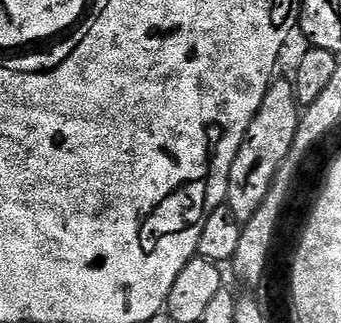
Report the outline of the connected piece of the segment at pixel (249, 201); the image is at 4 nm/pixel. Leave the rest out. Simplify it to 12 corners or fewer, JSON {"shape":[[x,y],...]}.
{"shape":[[274,78],[235,153],[225,203],[242,225],[291,153],[301,111]]}

